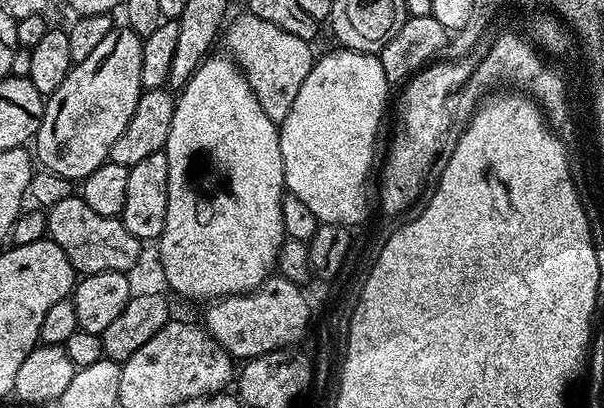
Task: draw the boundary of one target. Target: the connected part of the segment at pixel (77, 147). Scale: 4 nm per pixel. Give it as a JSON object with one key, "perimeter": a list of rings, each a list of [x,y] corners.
{"perimeter":[[[112,26],[109,34],[101,38],[101,43],[88,56],[81,58],[79,64],[71,65],[65,82],[46,97],[41,126],[33,141],[34,159],[38,163],[40,160],[46,171],[72,182],[82,182],[97,170],[97,166],[108,163],[113,142],[117,142],[125,126],[129,126],[129,118],[133,118],[133,110],[137,110],[139,96],[145,90],[141,82],[142,53],[143,40],[132,28]]]}

